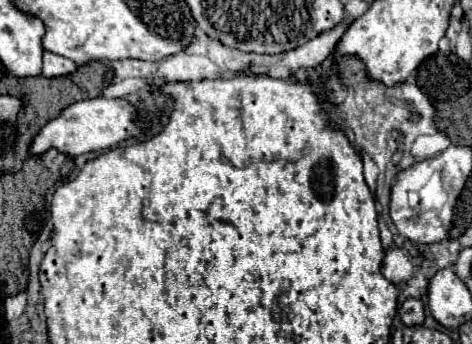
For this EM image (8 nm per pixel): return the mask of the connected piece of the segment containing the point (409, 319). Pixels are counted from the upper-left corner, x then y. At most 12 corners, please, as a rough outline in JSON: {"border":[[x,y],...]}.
{"border":[[407,298],[399,316],[405,326],[421,324],[423,302]]}

